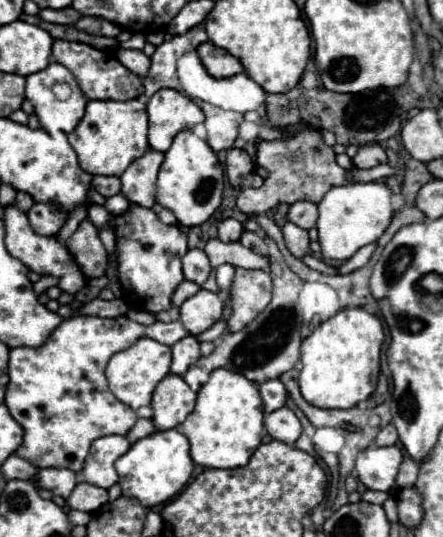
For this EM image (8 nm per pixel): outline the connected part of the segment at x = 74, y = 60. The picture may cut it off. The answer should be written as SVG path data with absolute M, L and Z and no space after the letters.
M54 40L52 56L54 56L54 60L58 60L62 66L66 66L66 68L74 74L74 78L76 78L76 82L78 82L78 86L80 86L80 90L82 90L82 94L84 94L88 100L132 100L132 98L142 96L142 92L144 92L140 76L132 74L132 72L130 72L126 66L122 66L122 64L118 62L118 58L116 58L114 54L110 54L110 52L104 52L104 50L92 48L92 46L82 44L82 42Z

